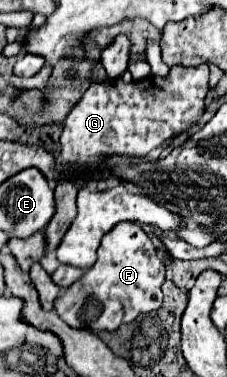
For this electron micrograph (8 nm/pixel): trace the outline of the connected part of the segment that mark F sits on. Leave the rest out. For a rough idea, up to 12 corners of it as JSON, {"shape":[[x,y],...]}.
{"shape":[[137,222],[57,296],[71,328],[111,332],[163,302],[165,266]]}

